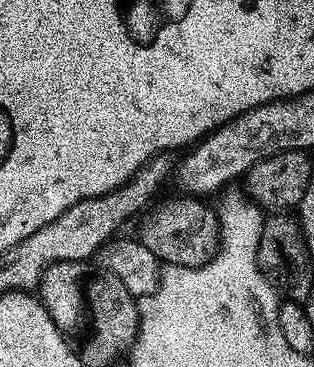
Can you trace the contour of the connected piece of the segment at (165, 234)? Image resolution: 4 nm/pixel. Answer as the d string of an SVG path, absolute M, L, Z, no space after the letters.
M188 194L178 195L178 200L169 200L161 204L141 224L139 239L151 254L155 254L162 265L191 266L197 268L217 255L221 239L221 227L217 213L208 208L206 201Z

